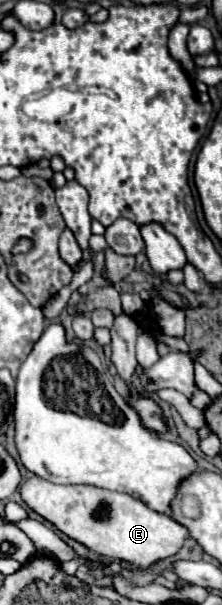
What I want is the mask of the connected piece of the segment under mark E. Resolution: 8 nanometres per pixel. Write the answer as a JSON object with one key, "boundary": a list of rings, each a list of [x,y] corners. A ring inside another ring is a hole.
{"boundary":[[[37,476],[25,480],[19,492],[29,508],[59,528],[65,536],[81,542],[91,554],[129,562],[135,570],[147,570],[159,560],[173,558],[189,538],[189,530],[183,524],[175,522],[171,516],[151,510],[129,494],[117,494],[87,484],[61,486]],[[97,506],[107,506],[107,520],[93,518],[93,510],[97,510]]]}

